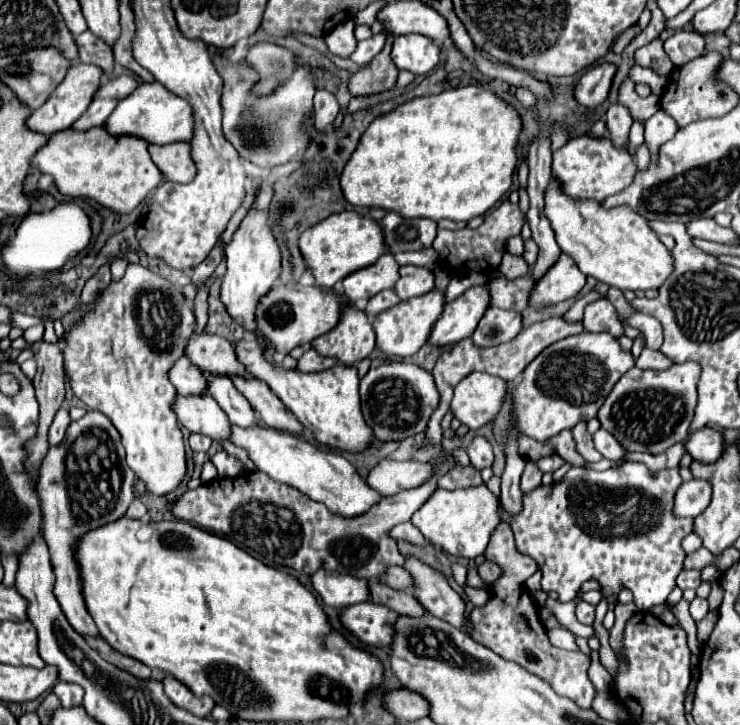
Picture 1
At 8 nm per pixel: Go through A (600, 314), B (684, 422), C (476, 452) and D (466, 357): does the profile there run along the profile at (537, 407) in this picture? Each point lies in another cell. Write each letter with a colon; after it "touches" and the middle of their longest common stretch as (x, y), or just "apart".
A: touches (603, 331)
B: touches (612, 388)
C: apart
D: touches (542, 350)

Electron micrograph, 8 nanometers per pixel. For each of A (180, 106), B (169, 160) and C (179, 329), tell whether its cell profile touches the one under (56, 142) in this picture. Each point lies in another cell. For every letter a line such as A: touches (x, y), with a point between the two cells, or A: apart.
A: touches (125, 134)
B: touches (154, 162)
C: apart

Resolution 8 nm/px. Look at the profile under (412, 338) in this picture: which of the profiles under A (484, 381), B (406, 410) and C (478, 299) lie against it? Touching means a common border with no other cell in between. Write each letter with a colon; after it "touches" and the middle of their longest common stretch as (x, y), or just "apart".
A: apart
B: touches (394, 358)
C: touches (434, 322)

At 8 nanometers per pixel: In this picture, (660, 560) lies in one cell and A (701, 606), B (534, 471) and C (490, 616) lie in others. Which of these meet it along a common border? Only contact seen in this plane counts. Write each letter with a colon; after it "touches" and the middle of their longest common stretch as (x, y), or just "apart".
A: apart
B: touches (533, 489)
C: touches (515, 545)

